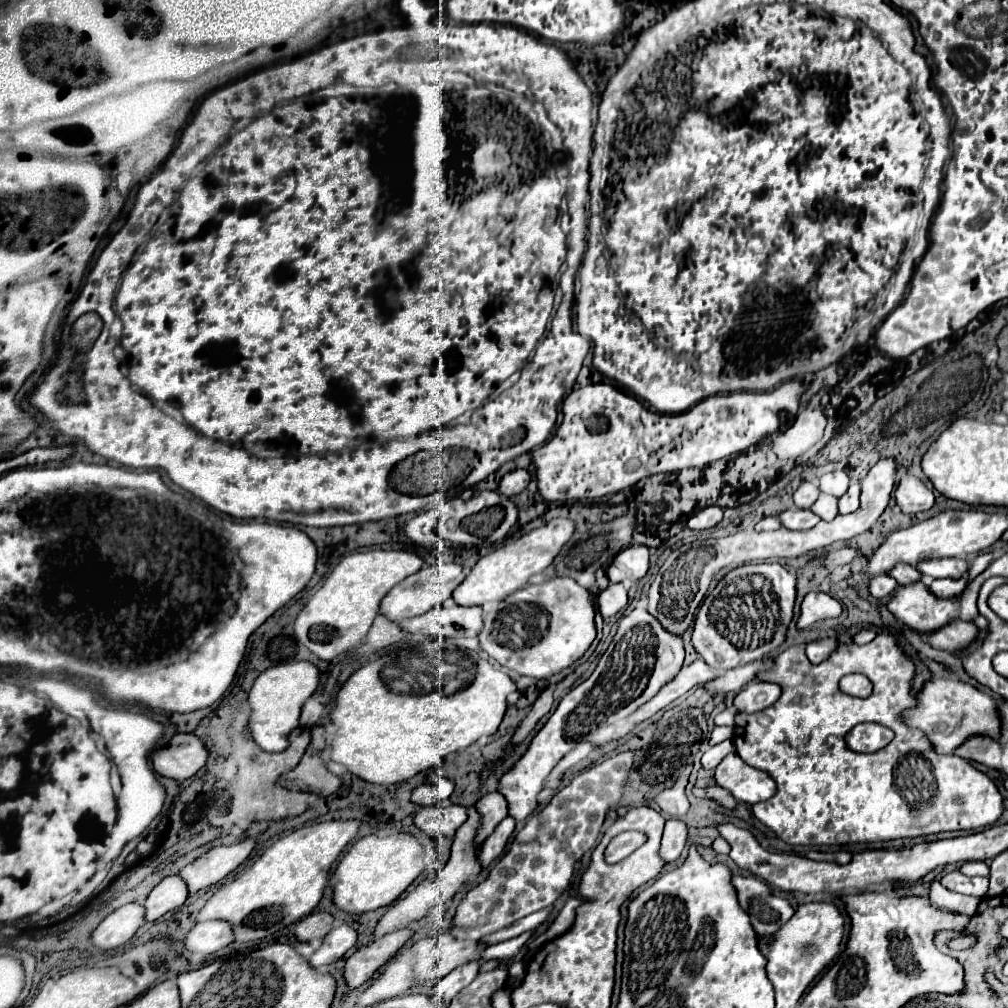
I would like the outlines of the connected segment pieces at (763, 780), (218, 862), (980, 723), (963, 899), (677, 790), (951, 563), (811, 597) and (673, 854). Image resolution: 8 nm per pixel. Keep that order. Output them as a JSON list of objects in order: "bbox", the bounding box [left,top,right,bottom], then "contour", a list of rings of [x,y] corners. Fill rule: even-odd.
[{"bbox":[715,753,777,805],"contour":[[[735,753],[727,755],[717,765],[715,783],[719,787],[727,787],[737,801],[747,805],[765,801],[777,791],[775,781],[767,773],[745,765]]]},{"bbox":[179,837,255,893],"contour":[[[247,837],[235,845],[213,847],[193,863],[189,863],[179,875],[185,879],[189,893],[195,893],[203,887],[209,887],[223,877],[227,877],[233,869],[237,869],[253,851],[255,839]]]},{"bbox":[905,679,1001,753],"contour":[[[933,679],[917,695],[919,705],[905,713],[909,727],[921,729],[935,745],[937,753],[955,753],[971,737],[989,737],[997,741],[1001,737],[1001,717],[997,703],[983,691],[955,681],[955,679]]]},{"bbox":[929,879,974,916],"contour":[[[933,879],[929,883],[929,897],[935,905],[943,907],[943,909],[949,909],[949,911],[955,911],[955,913],[961,913],[961,915],[972,916],[974,909],[972,909],[972,897],[965,895],[957,895],[957,893],[951,893],[947,891],[939,879]]]},{"bbox":[653,765,693,817],"contour":[[[687,765],[685,767],[685,773],[681,773],[677,777],[677,781],[673,783],[673,789],[671,791],[663,791],[659,793],[653,801],[657,803],[657,807],[661,809],[663,815],[669,815],[669,817],[683,817],[689,809],[689,801],[687,801],[687,795],[685,795],[685,787],[689,783],[689,773],[691,773],[693,765]]]},{"bbox":[917,559,967,579],"contour":[[[925,559],[917,563],[917,571],[921,575],[931,579],[943,579],[943,577],[961,577],[967,573],[967,561],[963,559]]]},{"bbox":[797,591,841,629],"contour":[[[809,591],[801,603],[797,629],[807,629],[813,623],[841,615],[841,603],[823,591]]]},{"bbox":[661,819,688,861],"contour":[[[669,819],[663,829],[663,841],[661,841],[661,857],[675,861],[683,847],[686,845],[688,828],[686,824],[679,819]]]}]

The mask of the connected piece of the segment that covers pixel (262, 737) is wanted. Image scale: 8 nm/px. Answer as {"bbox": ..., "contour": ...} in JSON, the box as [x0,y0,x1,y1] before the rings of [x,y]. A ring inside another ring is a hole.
{"bbox":[247,661,319,753],"contour":[[[293,661],[293,663],[269,667],[255,679],[249,691],[251,715],[249,715],[247,731],[263,751],[275,753],[275,751],[283,751],[289,745],[287,735],[297,727],[301,705],[315,691],[317,683],[319,683],[317,667],[307,661]]]}

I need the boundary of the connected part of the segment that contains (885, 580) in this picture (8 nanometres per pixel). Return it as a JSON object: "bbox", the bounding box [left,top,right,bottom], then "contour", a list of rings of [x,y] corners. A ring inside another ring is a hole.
{"bbox":[867,575,897,599],"contour":[[[875,575],[867,581],[867,589],[875,599],[885,599],[895,591],[897,583],[889,575]]]}

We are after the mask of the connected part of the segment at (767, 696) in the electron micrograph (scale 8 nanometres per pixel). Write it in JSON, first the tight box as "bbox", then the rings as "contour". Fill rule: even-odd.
{"bbox":[735,683,781,713],"contour":[[[749,683],[735,697],[737,711],[757,713],[769,705],[773,705],[781,695],[781,687],[775,683]]]}

